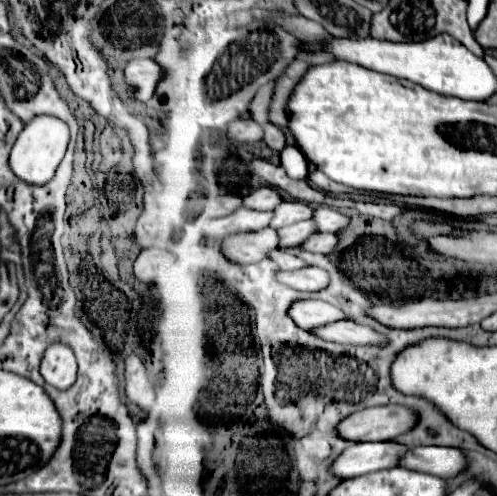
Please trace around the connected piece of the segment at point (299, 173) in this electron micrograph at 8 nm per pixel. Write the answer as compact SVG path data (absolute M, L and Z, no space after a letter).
M289 145L281 151L281 165L285 169L285 173L295 179L295 181L307 181L309 177L309 167L307 167L307 161L305 157L299 153L297 147Z

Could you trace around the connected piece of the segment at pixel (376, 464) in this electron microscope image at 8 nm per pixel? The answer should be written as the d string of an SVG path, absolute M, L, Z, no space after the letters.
M395 441L353 443L331 463L331 473L339 479L351 479L379 469L395 467L407 449Z

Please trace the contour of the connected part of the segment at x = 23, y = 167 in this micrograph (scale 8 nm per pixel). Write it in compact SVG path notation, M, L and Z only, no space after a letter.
M35 117L19 133L19 137L11 149L9 167L13 169L13 173L19 181L25 181L27 185L45 185L53 179L53 173L57 171L57 165L61 163L61 159L65 155L67 143L69 143L69 129L61 119Z

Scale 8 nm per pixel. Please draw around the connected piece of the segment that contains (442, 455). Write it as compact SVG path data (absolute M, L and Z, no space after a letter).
M415 447L409 449L403 459L399 461L399 467L413 469L419 473L429 473L441 479L453 477L459 471L463 471L467 465L467 459L463 453L455 447Z

